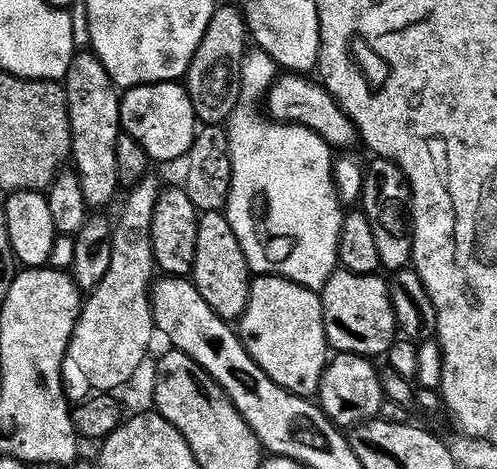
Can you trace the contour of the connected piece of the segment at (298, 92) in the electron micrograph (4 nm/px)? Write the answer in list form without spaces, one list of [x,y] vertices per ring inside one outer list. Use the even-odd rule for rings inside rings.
[[[291,72],[277,77],[266,95],[269,110],[267,113],[270,115],[271,121],[304,126],[307,130],[313,130],[327,146],[332,147],[333,151],[348,152],[348,149],[358,142],[356,126],[350,120],[347,112],[340,107],[335,96],[319,81],[311,82],[312,80],[311,77]]]

